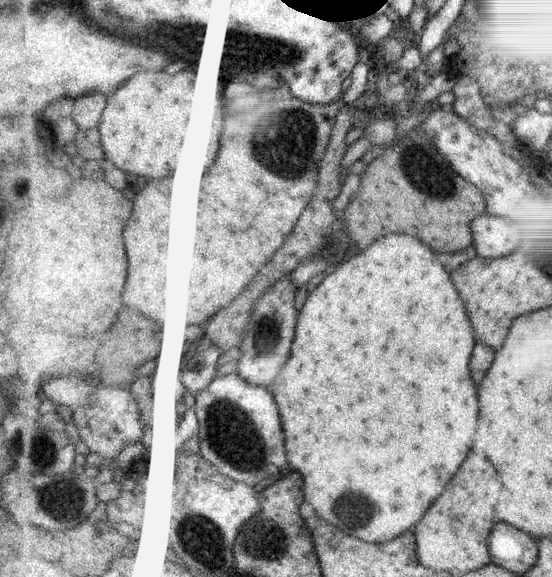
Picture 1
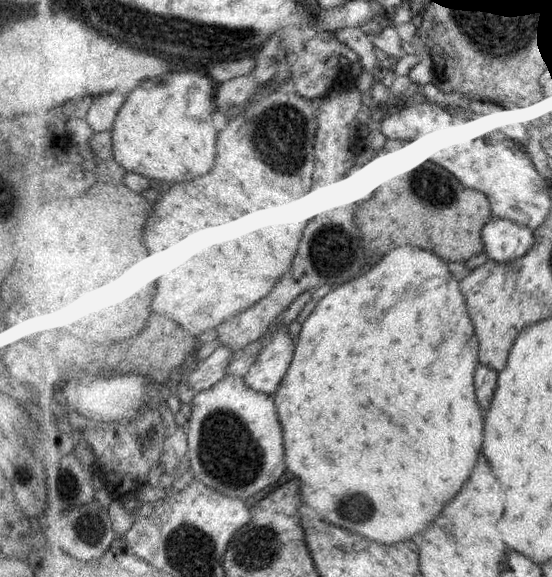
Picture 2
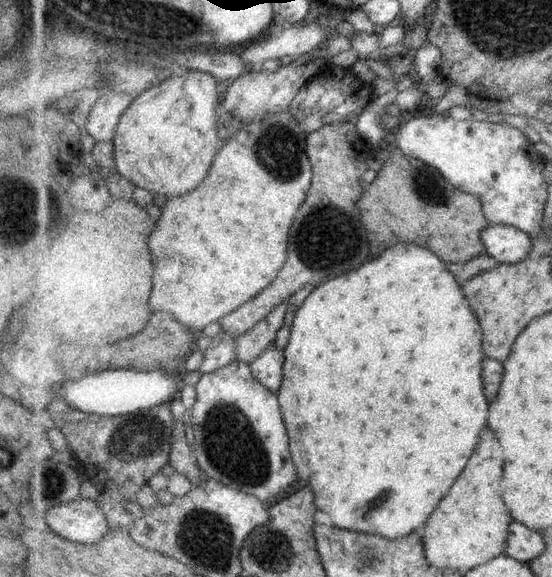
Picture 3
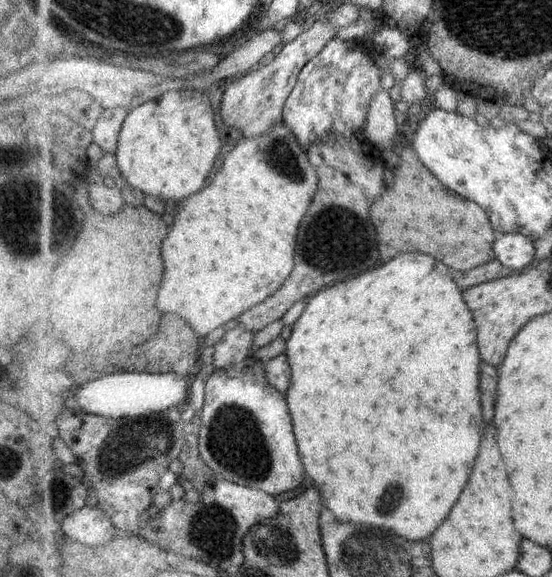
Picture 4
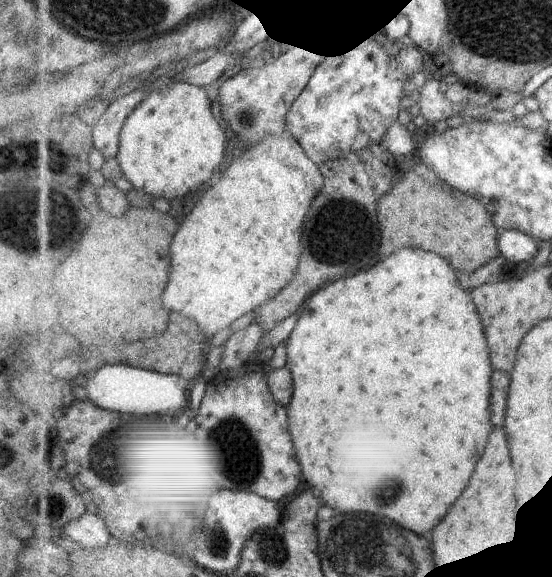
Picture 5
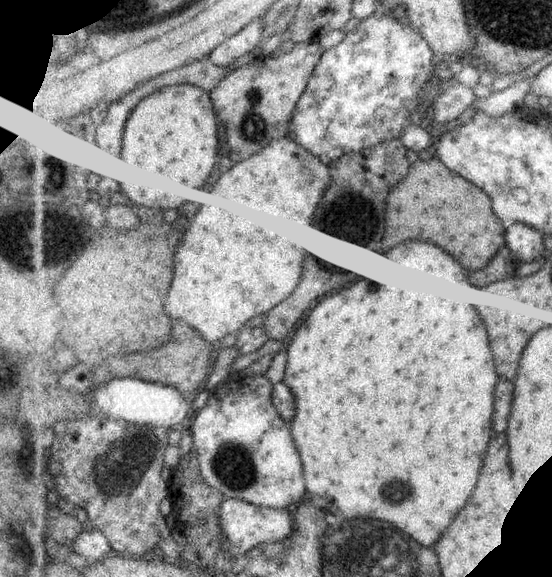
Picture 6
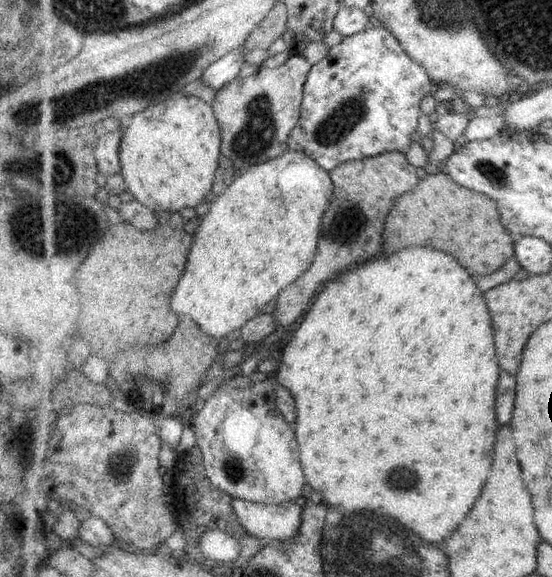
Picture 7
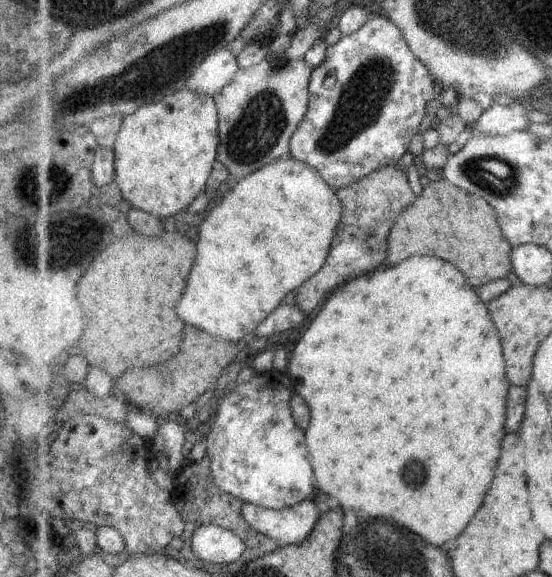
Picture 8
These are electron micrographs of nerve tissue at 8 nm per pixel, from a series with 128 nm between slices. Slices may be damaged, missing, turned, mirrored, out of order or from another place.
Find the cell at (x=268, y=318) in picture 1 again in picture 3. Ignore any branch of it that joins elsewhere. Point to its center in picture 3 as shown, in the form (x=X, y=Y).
(x=270, y=368)

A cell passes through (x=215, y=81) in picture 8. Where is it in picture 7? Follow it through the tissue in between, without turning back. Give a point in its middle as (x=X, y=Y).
(x=224, y=72)

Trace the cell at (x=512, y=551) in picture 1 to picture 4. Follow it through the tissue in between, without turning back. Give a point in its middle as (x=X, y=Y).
(x=537, y=561)

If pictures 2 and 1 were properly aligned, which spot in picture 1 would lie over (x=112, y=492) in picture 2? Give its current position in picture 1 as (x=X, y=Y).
(x=91, y=472)

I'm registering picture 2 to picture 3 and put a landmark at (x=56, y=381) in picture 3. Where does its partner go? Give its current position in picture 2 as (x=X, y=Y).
(x=64, y=379)

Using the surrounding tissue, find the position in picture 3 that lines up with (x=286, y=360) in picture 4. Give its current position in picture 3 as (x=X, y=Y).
(x=284, y=365)

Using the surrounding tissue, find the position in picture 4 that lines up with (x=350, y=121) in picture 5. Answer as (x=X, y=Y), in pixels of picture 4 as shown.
(x=345, y=116)

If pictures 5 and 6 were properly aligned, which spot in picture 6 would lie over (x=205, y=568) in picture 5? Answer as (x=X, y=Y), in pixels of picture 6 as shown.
(x=202, y=575)

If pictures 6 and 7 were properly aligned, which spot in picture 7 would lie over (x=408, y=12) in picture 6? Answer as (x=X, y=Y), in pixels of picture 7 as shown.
(x=399, y=29)

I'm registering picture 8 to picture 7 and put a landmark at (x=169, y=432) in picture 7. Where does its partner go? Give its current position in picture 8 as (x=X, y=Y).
(x=172, y=434)

